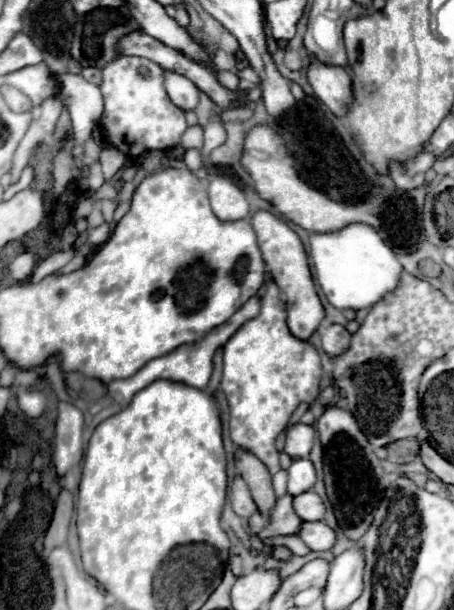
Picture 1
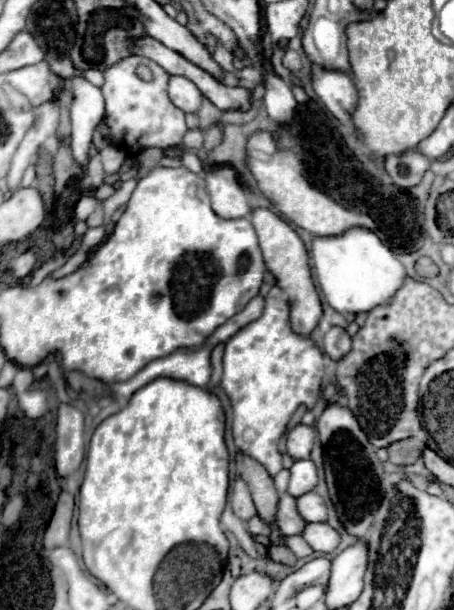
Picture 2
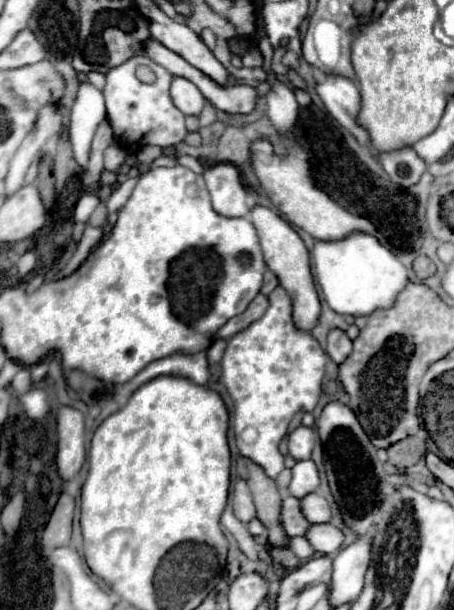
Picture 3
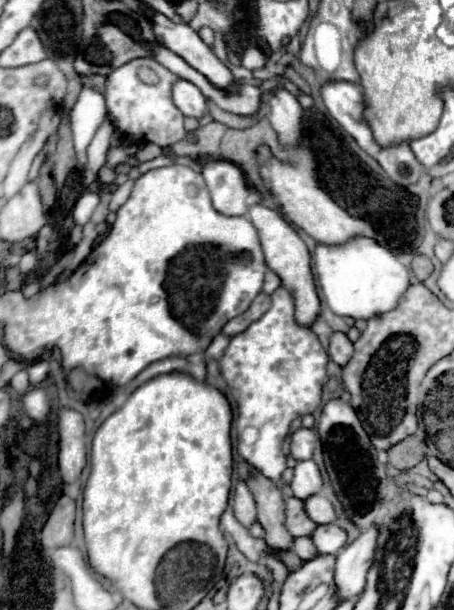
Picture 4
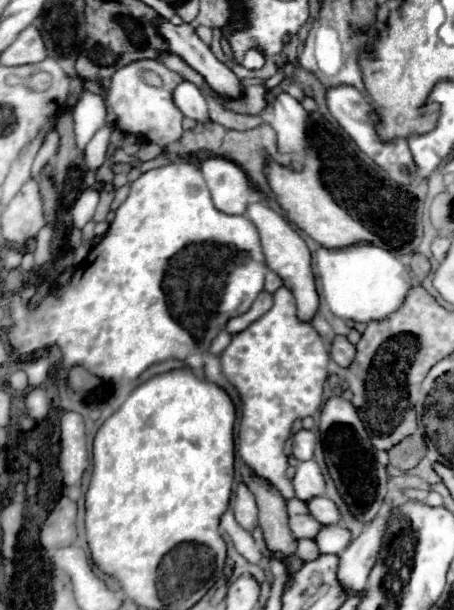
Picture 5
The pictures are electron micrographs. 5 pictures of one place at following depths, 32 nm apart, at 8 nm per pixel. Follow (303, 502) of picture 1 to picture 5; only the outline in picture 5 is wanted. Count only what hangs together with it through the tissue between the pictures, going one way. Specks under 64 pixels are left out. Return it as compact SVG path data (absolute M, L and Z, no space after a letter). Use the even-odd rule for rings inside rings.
M314 496L312 500L306 502L308 512L312 514L314 520L318 520L320 524L338 524L340 520L340 512L336 508L336 504L332 500L328 500L326 496Z

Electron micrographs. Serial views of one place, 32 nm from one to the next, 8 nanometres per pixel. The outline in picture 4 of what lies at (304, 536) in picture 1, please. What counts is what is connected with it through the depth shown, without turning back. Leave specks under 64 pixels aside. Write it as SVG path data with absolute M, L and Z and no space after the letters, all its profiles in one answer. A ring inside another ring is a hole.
M320 524L312 532L310 540L318 548L320 554L332 554L336 556L346 546L346 532L338 528L336 524Z

